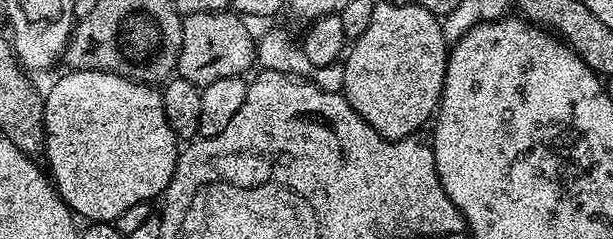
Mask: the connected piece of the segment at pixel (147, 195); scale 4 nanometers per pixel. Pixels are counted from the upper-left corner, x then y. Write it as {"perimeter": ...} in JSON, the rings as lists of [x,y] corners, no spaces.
{"perimeter":[[[68,70],[63,74],[44,97],[43,155],[48,156],[47,171],[56,191],[81,221],[115,222],[122,210],[155,201],[155,196],[157,199],[168,189],[176,169],[178,138],[166,122],[160,92],[153,85],[139,84],[113,72]]]}

